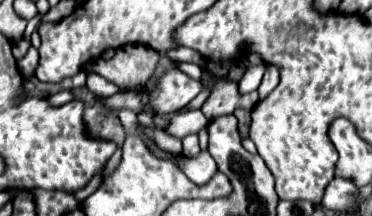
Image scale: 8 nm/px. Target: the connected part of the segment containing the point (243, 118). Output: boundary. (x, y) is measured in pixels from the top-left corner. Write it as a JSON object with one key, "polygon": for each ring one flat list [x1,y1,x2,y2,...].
{"polygon":[[236,110,234,116,238,118,238,130,240,130,240,136,242,136,242,138,248,138,248,124,252,122,250,110]]}

